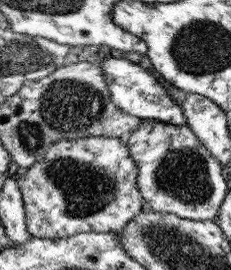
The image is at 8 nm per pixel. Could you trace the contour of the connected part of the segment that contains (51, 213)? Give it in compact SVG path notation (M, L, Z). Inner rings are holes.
M87 137L53 142L41 161L18 180L26 209L27 231L32 238L64 240L79 233L119 233L145 207L133 163L124 138Z

